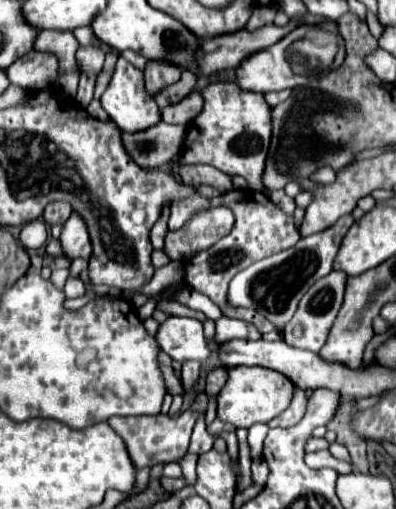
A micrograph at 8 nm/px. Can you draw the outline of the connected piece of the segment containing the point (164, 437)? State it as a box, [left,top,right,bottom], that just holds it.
[107,394,207,470]

